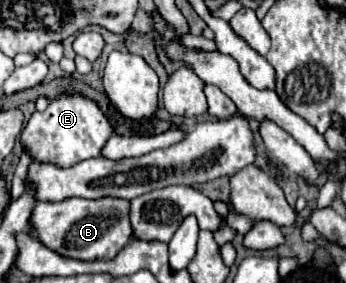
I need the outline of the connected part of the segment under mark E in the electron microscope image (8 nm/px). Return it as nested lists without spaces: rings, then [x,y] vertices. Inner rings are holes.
[[[66,94],[56,100],[50,100],[44,112],[34,112],[20,140],[36,160],[52,162],[66,168],[86,158],[100,156],[100,148],[104,146],[110,134],[114,134],[114,130],[108,118],[100,112],[100,108],[92,100],[76,94]]]

